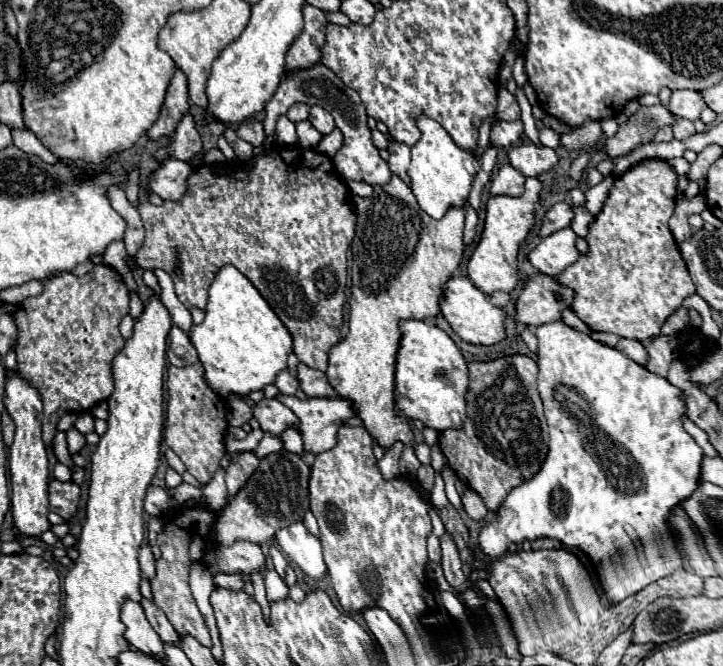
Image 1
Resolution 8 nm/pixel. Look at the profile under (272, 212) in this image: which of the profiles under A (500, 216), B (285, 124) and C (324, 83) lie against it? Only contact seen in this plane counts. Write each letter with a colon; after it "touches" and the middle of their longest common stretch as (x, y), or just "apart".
A: apart
B: touches (287, 146)
C: touches (334, 170)

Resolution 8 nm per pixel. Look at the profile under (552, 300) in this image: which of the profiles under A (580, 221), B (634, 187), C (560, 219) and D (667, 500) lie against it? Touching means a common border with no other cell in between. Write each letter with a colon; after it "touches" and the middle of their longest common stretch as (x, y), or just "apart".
A: apart
B: touches (566, 286)
C: apart
D: touches (547, 322)

